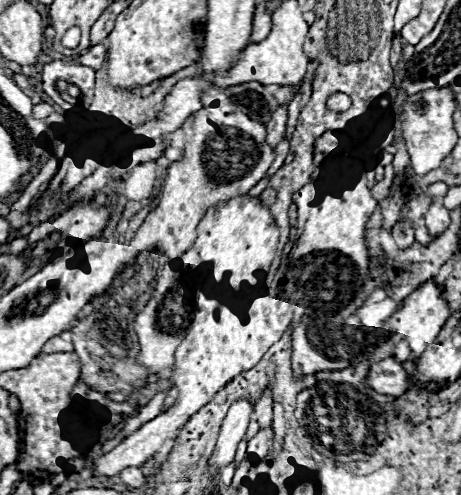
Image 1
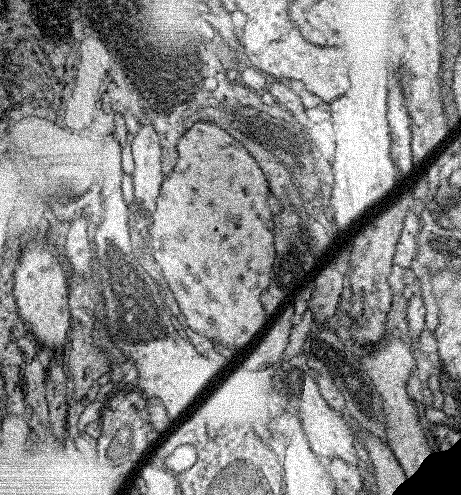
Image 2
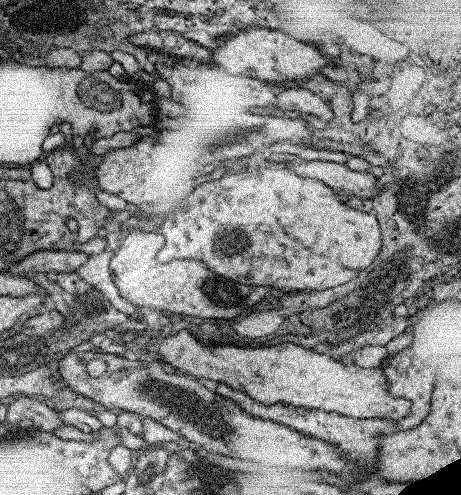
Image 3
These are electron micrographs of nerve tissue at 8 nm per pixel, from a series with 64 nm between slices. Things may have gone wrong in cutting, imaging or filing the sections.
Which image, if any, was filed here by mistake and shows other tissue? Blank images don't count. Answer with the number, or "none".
none

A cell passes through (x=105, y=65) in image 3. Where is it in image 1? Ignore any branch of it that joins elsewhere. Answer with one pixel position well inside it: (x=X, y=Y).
(x=436, y=218)

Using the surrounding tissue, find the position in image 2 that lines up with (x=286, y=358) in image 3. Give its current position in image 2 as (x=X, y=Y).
(x=345, y=208)

